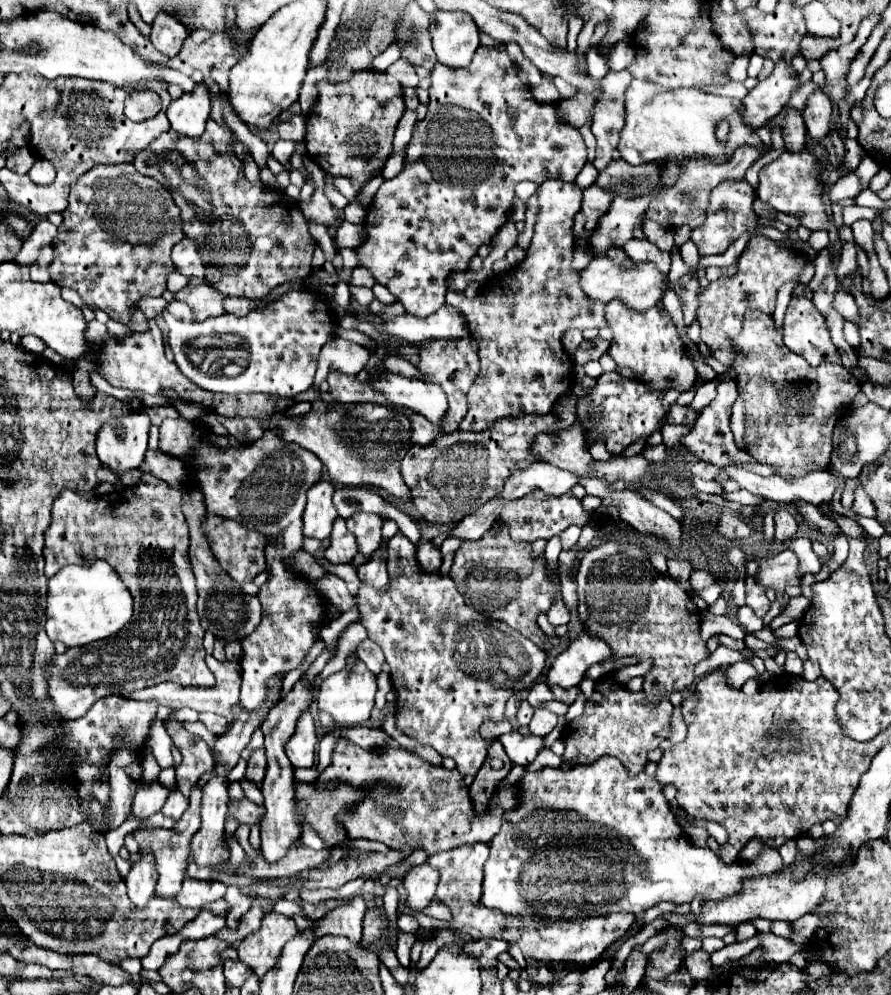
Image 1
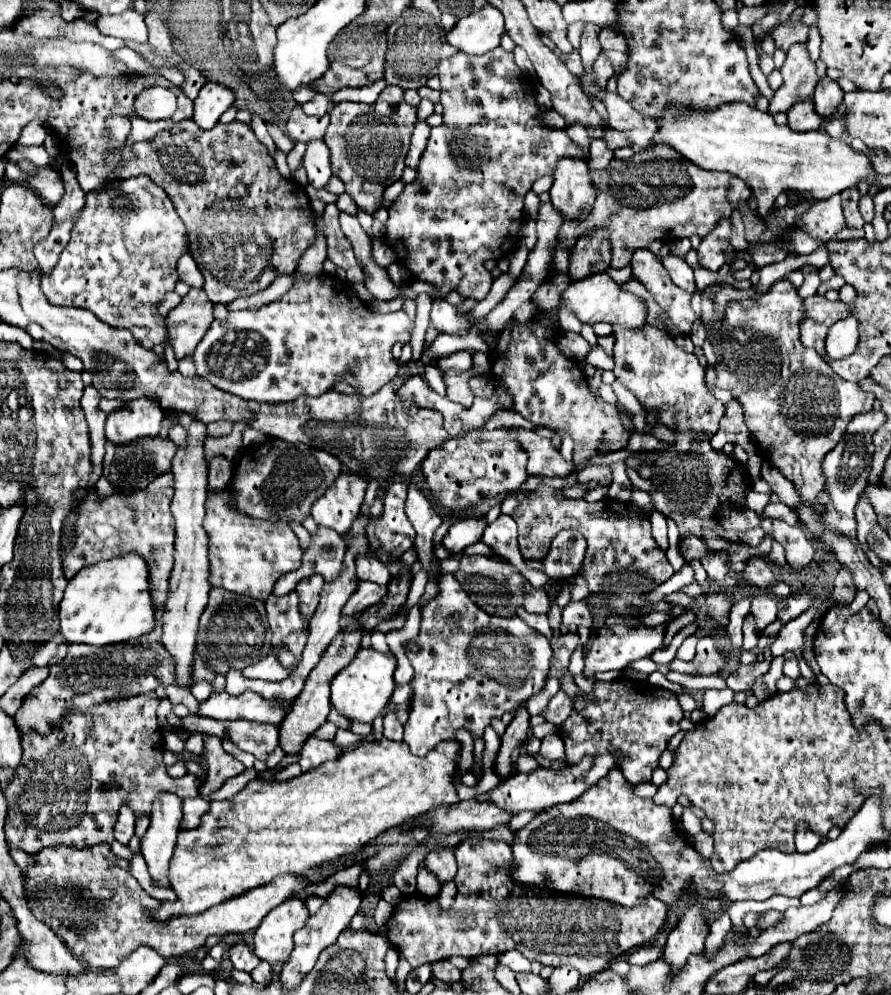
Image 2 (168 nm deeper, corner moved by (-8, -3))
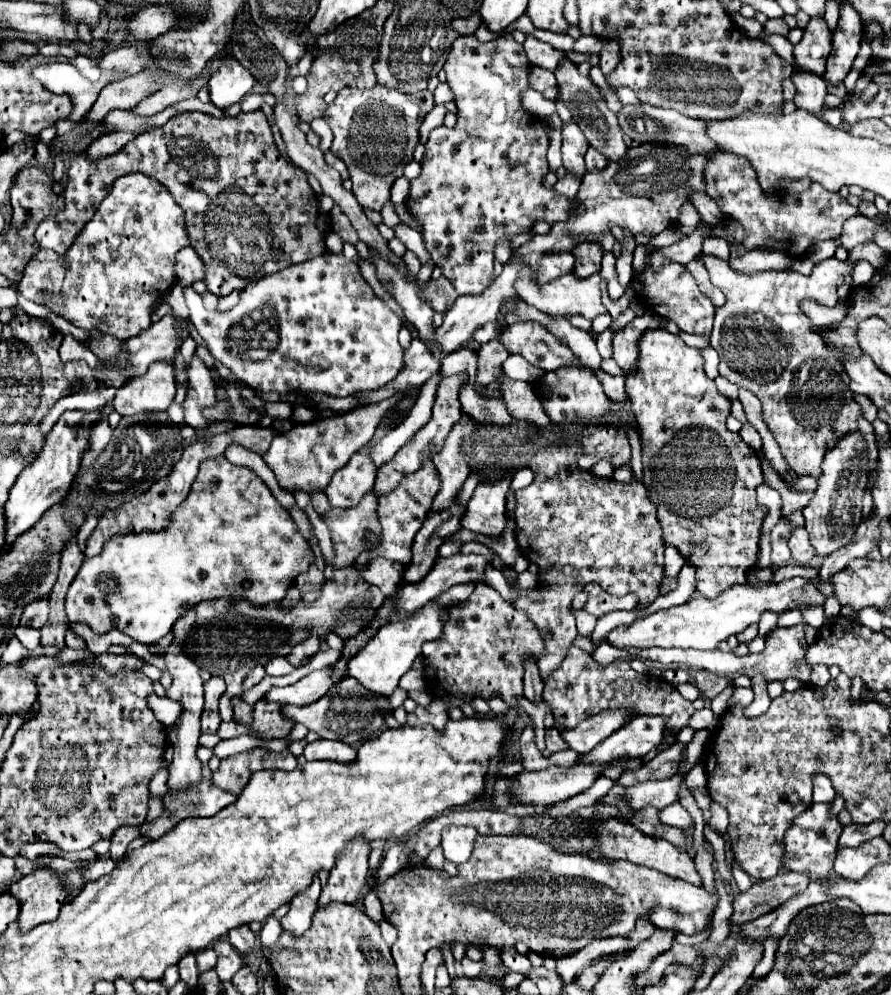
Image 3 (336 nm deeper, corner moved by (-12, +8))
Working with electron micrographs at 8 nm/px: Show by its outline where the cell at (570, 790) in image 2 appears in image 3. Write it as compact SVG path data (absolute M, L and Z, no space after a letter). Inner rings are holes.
M638 715L632 723L628 723L628 727L622 727L616 735L604 739L600 747L594 747L590 753L582 755L580 763L604 765L616 757L644 757L662 743L666 719L666 715Z

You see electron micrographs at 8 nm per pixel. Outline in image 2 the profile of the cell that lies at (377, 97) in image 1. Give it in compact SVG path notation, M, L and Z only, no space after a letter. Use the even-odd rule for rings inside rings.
M386 86L372 106L356 102L334 104L324 142L328 140L332 174L346 184L346 194L352 196L358 208L372 214L382 206L384 188L400 180L414 124L416 108L404 102L400 86Z

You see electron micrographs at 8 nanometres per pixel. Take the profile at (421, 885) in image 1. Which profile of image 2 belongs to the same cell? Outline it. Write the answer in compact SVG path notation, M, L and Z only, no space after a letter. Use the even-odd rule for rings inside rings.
M450 848L428 852L424 858L424 868L428 868L440 884L446 884L456 876L456 858Z

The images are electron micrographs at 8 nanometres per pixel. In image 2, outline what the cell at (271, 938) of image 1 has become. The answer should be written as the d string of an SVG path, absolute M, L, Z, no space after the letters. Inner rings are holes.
M286 900L278 908L270 910L254 932L252 952L276 966L288 960L292 952L292 934L302 928L308 920L308 910L302 900Z

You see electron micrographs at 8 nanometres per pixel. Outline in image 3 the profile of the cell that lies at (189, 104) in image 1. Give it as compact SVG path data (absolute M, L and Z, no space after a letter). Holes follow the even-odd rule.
M224 57L220 69L210 79L210 99L216 107L228 107L244 99L254 87L256 79L234 57Z

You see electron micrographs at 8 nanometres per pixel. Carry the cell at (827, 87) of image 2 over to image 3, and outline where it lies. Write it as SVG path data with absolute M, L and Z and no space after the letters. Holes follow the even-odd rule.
M844 3L844 7L840 9L838 27L834 31L832 53L826 63L826 73L824 73L826 81L838 85L846 79L846 75L852 67L852 61L858 55L862 35L864 35L862 17L850 3Z

